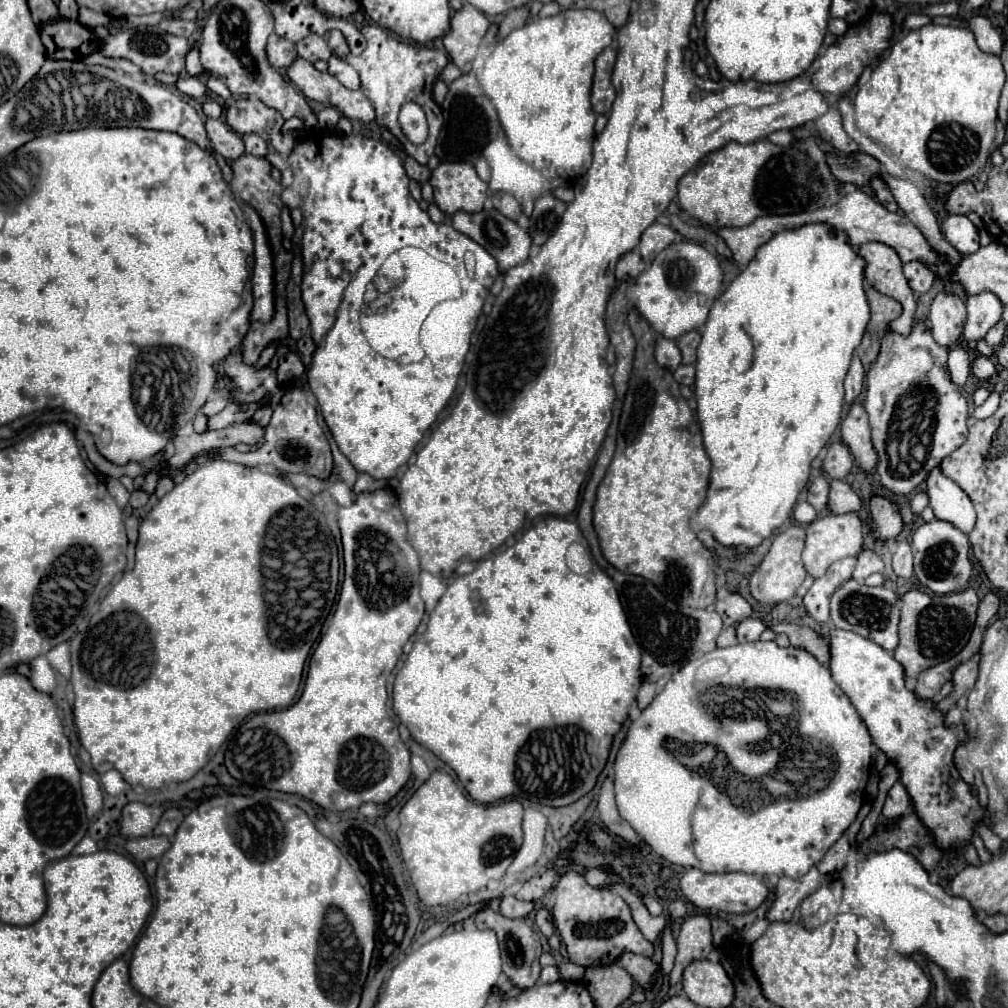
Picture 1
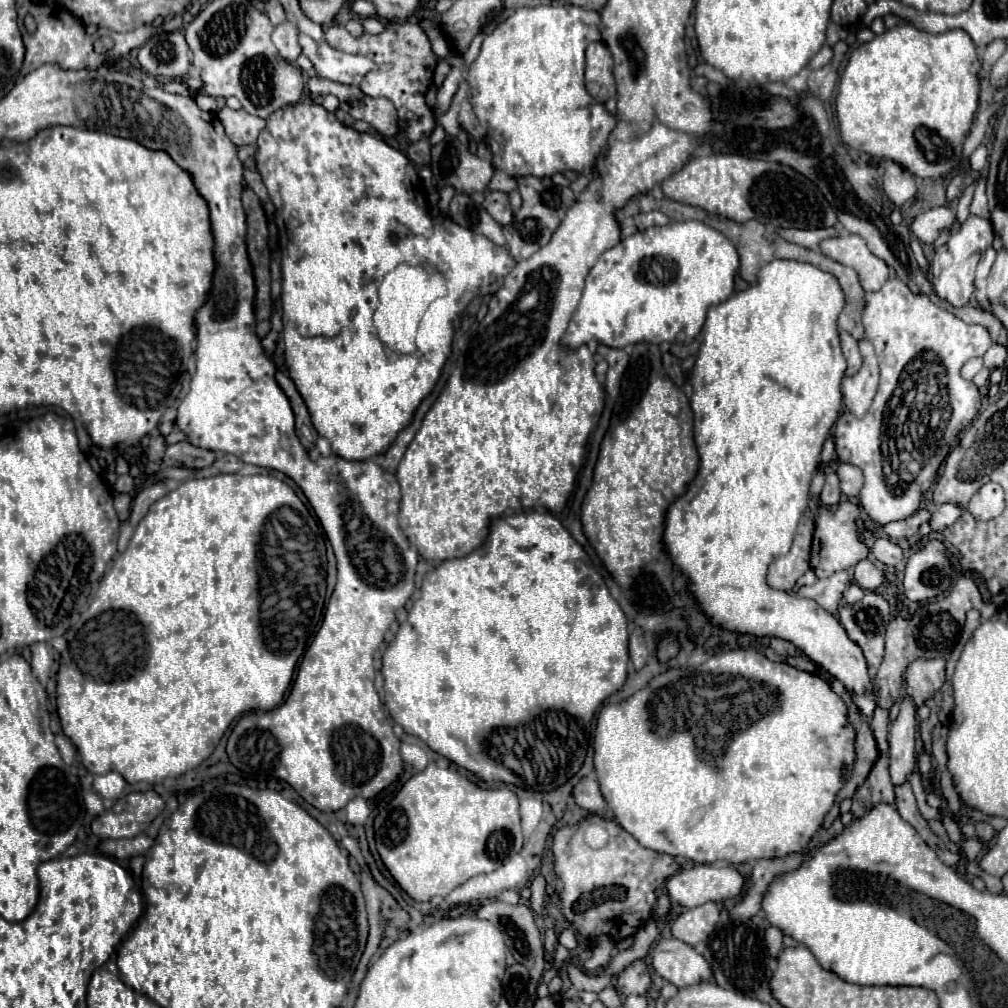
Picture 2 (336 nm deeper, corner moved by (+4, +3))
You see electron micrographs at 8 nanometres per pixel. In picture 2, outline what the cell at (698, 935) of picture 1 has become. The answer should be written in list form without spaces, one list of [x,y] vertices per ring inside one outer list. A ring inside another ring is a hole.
[[[706,902],[698,908],[682,912],[672,924],[672,936],[694,946],[708,938],[718,922],[718,906],[714,902]]]

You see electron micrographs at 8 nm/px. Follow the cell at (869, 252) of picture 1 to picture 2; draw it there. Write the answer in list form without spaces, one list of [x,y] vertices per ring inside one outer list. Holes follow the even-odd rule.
[[[848,234],[844,238],[826,238],[818,244],[818,248],[828,258],[854,268],[864,292],[876,292],[888,280],[888,264],[878,260],[868,250],[866,242],[856,234]]]

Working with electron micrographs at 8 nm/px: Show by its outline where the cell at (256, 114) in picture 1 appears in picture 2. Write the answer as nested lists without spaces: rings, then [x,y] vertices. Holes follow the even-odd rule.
[[[228,106],[218,110],[218,120],[222,122],[222,126],[226,130],[226,136],[236,146],[254,144],[254,140],[258,138],[258,132],[262,130],[262,124],[266,124],[258,116],[250,116],[244,110],[230,110]]]

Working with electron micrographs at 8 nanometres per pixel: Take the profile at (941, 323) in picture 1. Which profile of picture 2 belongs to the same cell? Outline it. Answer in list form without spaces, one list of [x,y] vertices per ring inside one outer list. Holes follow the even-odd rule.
[[[970,214],[968,220],[962,222],[960,228],[950,236],[950,240],[944,246],[936,248],[936,254],[932,260],[932,284],[940,298],[948,300],[954,306],[966,306],[970,302],[970,296],[974,292],[974,270],[980,260],[982,248],[986,250],[992,246],[992,236],[994,232],[990,222]]]

